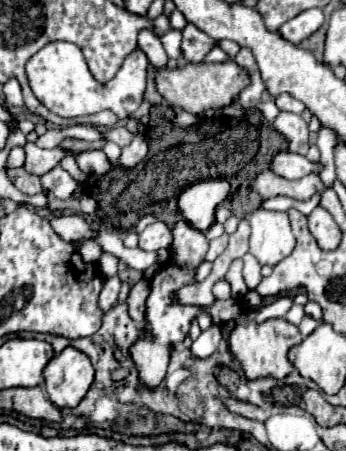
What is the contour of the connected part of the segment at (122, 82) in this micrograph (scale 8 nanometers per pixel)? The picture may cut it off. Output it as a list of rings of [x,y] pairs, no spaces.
[[[54,41],[44,45],[26,65],[30,87],[34,95],[60,117],[92,115],[102,109],[110,109],[118,119],[128,119],[142,103],[146,89],[146,67],[148,59],[142,51],[134,51],[126,57],[124,65],[108,85],[100,85],[92,73],[88,73],[86,61],[78,61],[78,47],[66,41]]]

